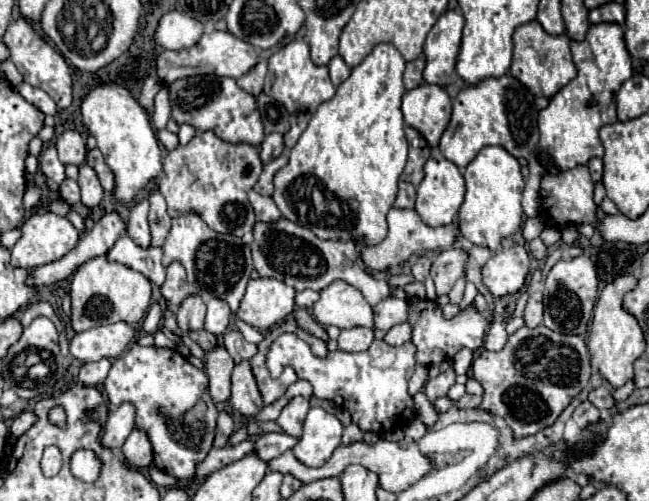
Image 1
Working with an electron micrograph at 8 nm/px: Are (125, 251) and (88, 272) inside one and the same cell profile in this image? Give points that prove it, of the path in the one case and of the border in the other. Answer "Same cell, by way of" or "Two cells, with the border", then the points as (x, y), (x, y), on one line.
Two cells, with the border (105, 254), (110, 262), (121, 263), (121, 265), (126, 265), (145, 275), (152, 283), (152, 286)

